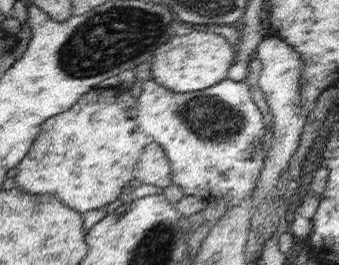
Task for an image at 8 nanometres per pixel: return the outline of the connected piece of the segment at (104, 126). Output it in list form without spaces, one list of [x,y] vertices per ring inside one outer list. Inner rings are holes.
[[[119,85],[112,88],[94,88],[82,95],[71,109],[42,123],[40,135],[16,167],[16,183],[28,193],[50,193],[59,196],[68,207],[85,214],[121,197],[121,193],[127,190],[129,181],[134,178],[133,172],[144,148],[151,141],[138,124],[137,99],[131,95],[128,88]]]

